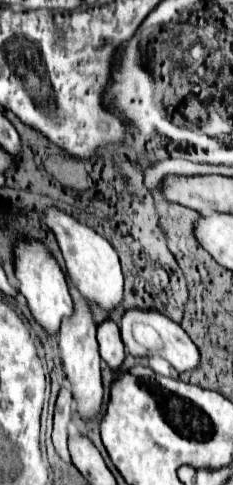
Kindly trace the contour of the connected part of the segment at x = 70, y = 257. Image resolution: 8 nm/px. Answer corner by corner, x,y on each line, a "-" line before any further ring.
48,206
44,210
44,222
46,222
48,230
52,230
58,240
58,246
60,246
64,260
66,260
68,276
74,280
76,288
90,302
100,304
102,310
108,314
114,306
118,306
122,302
122,290
124,290
124,278
122,278
116,250
98,232
94,232
92,228
78,222
74,216
70,216
68,212
64,212
56,206

